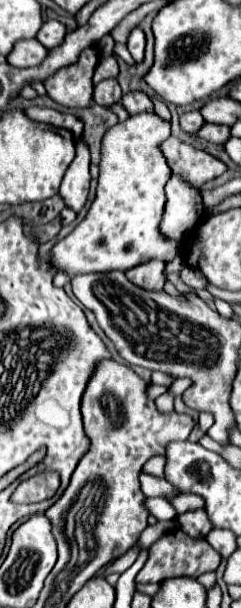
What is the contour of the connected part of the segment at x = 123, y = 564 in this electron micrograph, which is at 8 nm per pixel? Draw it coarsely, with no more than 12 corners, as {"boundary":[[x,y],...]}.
{"boundary":[[139,546],[116,559],[102,574],[106,578],[112,573],[122,574],[135,562]]}

